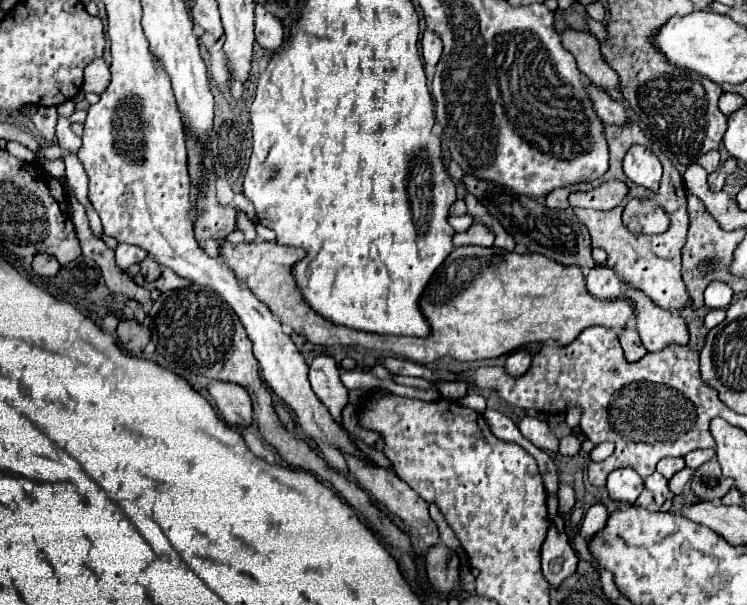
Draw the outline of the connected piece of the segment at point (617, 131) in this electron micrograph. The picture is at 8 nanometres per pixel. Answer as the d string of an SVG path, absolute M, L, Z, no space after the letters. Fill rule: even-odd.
M627 120L625 126L609 126L605 124L605 138L609 142L609 170L607 174L603 174L601 178L589 182L589 184L579 184L579 186L569 186L569 188L557 188L553 192L549 192L545 196L545 206L547 208L559 208L559 210L565 210L569 208L569 194L571 192L585 192L585 190L593 190L597 186L601 186L603 182L607 180L623 180L627 186L629 186L629 194L625 196L625 200L611 208L611 210L591 210L591 208L573 208L575 216L579 218L579 222L583 222L591 234L591 244L597 246L597 248L603 248L607 252L607 264L623 278L623 282L627 282L629 286L641 290L643 294L647 294L657 306L665 308L665 310L683 310L689 306L689 296L687 296L687 290L685 290L685 284L681 280L681 246L685 244L685 236L687 236L687 226L689 226L689 218L687 218L687 192L685 192L685 186L683 186L683 178L681 174L675 170L675 166L669 162L669 158L665 158L665 155L661 151L660 147L656 143L651 142L639 128L637 122L631 122ZM633 144L643 144L643 146L649 146L649 148L657 155L663 164L663 180L661 180L661 192L651 192L649 188L645 186L637 186L635 182L631 182L619 162L615 166L615 154L617 156L625 156L625 152L629 150L629 146ZM633 198L647 198L647 200L655 200L661 208L665 208L667 216L669 216L669 228L667 232L663 234L651 234L651 236L635 236L631 234L623 222L621 222L621 212L625 208L625 204Z

